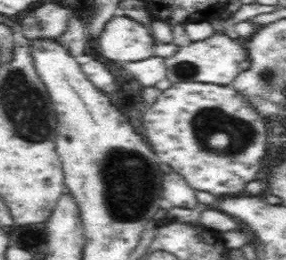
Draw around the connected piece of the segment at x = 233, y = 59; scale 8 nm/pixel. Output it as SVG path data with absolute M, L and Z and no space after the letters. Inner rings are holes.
M214 31L212 37L202 39L202 41L191 41L188 45L179 46L178 52L171 57L166 58L166 66L168 71L167 79L172 84L183 82L202 82L208 84L216 84L216 86L230 86L238 77L240 73L240 64L248 60L246 48L238 41L232 39L224 32Z

